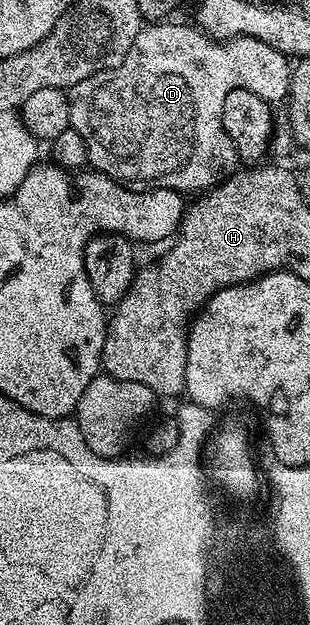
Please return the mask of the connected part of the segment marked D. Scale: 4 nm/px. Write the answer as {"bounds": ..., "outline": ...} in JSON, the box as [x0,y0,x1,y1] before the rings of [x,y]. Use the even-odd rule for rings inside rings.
{"bounds":[69,21,291,193],"outline":[[[160,21],[147,26],[137,33],[132,48],[126,54],[121,65],[110,71],[97,72],[87,80],[81,81],[69,91],[69,113],[71,114],[71,127],[85,137],[85,149],[87,150],[87,162],[94,170],[102,171],[104,175],[115,179],[124,185],[154,185],[155,187],[168,187],[180,193],[195,191],[194,193],[206,193],[212,187],[224,183],[230,175],[235,174],[241,160],[237,149],[233,149],[233,141],[229,141],[229,133],[225,133],[225,125],[221,121],[221,109],[225,105],[225,97],[233,93],[233,89],[249,89],[249,93],[257,93],[265,102],[272,105],[282,104],[287,98],[291,88],[291,68],[288,56],[281,54],[273,45],[265,45],[265,41],[257,41],[253,37],[239,36],[237,39],[220,41],[203,34],[198,26],[186,27],[183,23],[171,23],[172,21]]]}

